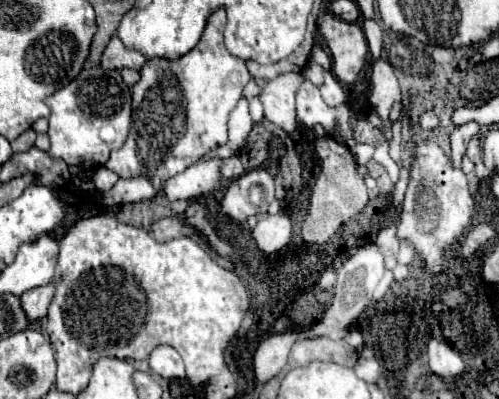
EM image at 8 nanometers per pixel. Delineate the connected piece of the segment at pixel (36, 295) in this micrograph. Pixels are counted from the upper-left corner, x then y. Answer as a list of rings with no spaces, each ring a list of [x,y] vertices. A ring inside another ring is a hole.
[[[53,284],[39,286],[37,290],[29,290],[29,294],[21,296],[21,308],[31,324],[39,322],[47,316],[47,308],[53,300]]]

